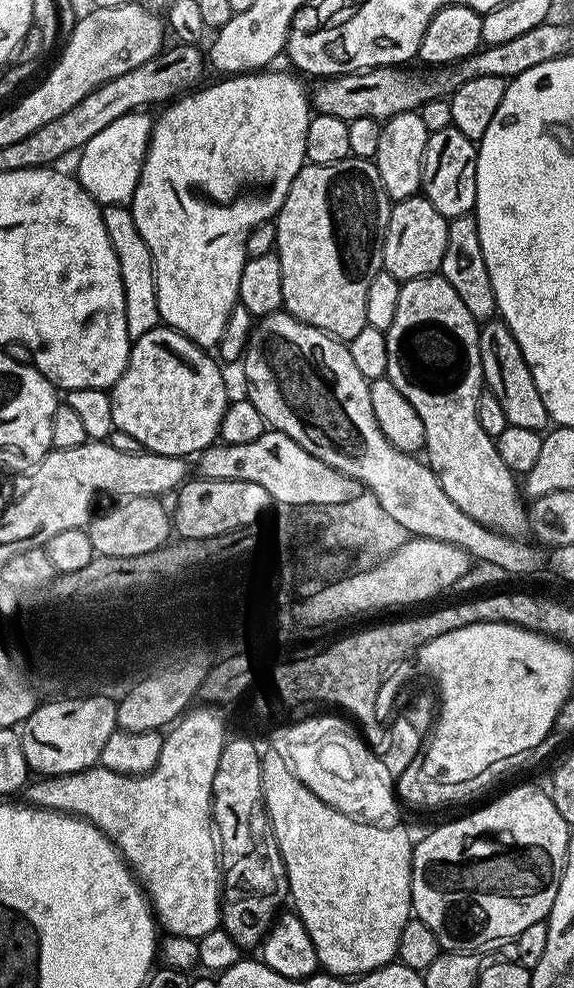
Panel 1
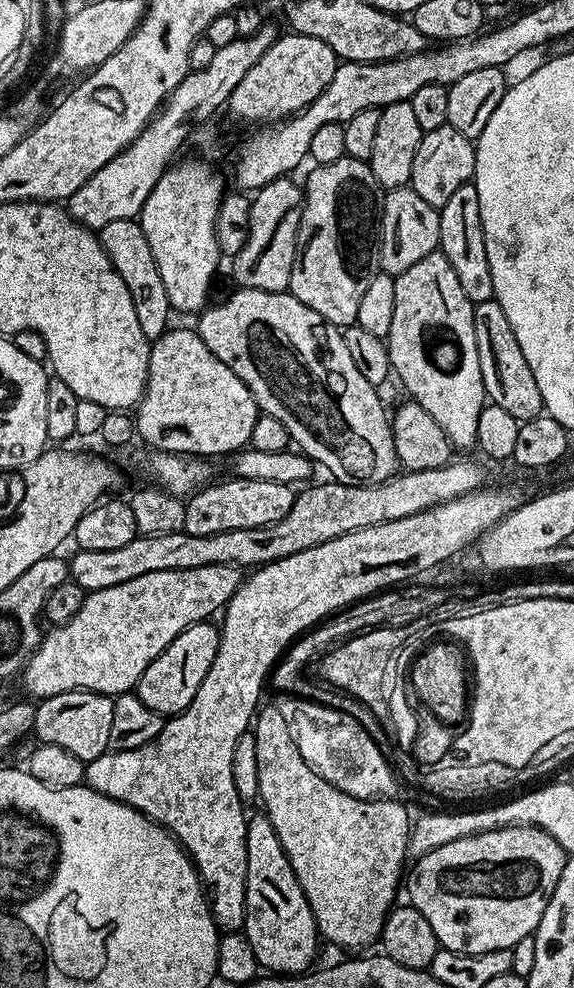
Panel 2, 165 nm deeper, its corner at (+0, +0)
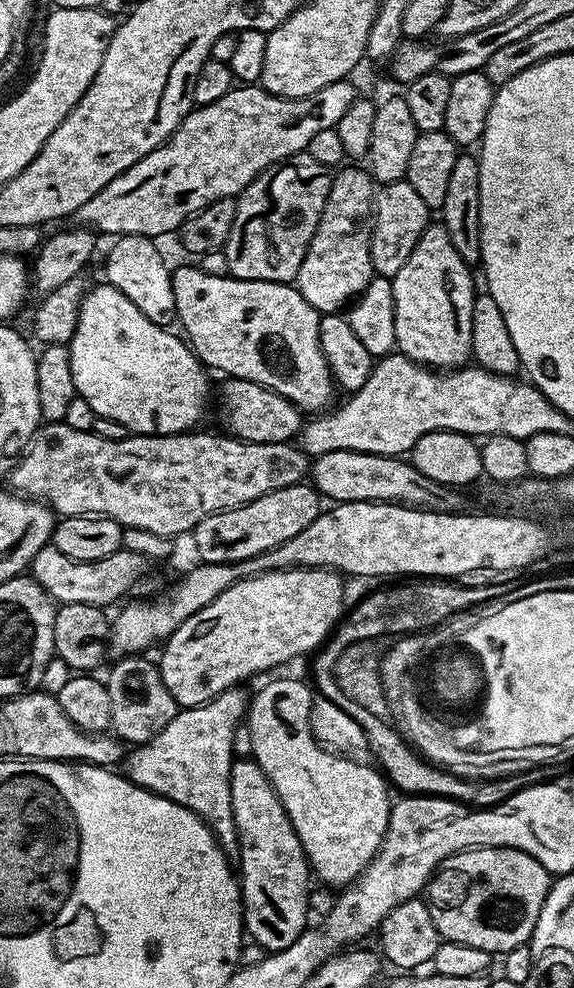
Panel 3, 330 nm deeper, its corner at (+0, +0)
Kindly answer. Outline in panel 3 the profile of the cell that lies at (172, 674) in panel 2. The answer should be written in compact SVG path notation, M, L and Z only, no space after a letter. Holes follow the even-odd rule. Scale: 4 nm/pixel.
M288 568L264 572L240 580L222 594L191 615L171 633L161 647L158 667L167 690L179 707L195 708L212 700L227 688L235 687L260 672L288 662L302 654L317 651L339 625L343 617L343 577L333 569Z

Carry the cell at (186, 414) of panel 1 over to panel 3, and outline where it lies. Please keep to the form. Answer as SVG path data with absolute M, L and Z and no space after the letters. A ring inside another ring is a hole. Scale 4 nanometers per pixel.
M228 378L223 382L225 384L220 388L220 420L224 423L223 431L227 435L235 436L237 440L245 440L255 444L286 444L300 431L302 413L289 400L282 398L282 394L245 380Z

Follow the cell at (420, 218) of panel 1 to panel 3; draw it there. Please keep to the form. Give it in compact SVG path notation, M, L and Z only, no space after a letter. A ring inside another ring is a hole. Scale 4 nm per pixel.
M407 179L393 184L383 185L376 194L376 214L372 222L372 241L370 242L370 258L372 270L377 276L396 276L402 270L406 258L414 246L418 246L418 238L427 230L430 223L430 209L422 197L414 191Z

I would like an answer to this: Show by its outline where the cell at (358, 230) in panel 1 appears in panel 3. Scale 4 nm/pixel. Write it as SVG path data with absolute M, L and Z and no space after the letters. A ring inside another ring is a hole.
M341 167L333 175L318 230L314 230L314 238L294 281L302 298L306 298L306 302L310 302L310 306L314 306L321 314L336 314L347 309L366 290L374 275L370 242L378 185L371 172L363 167L346 167Z

